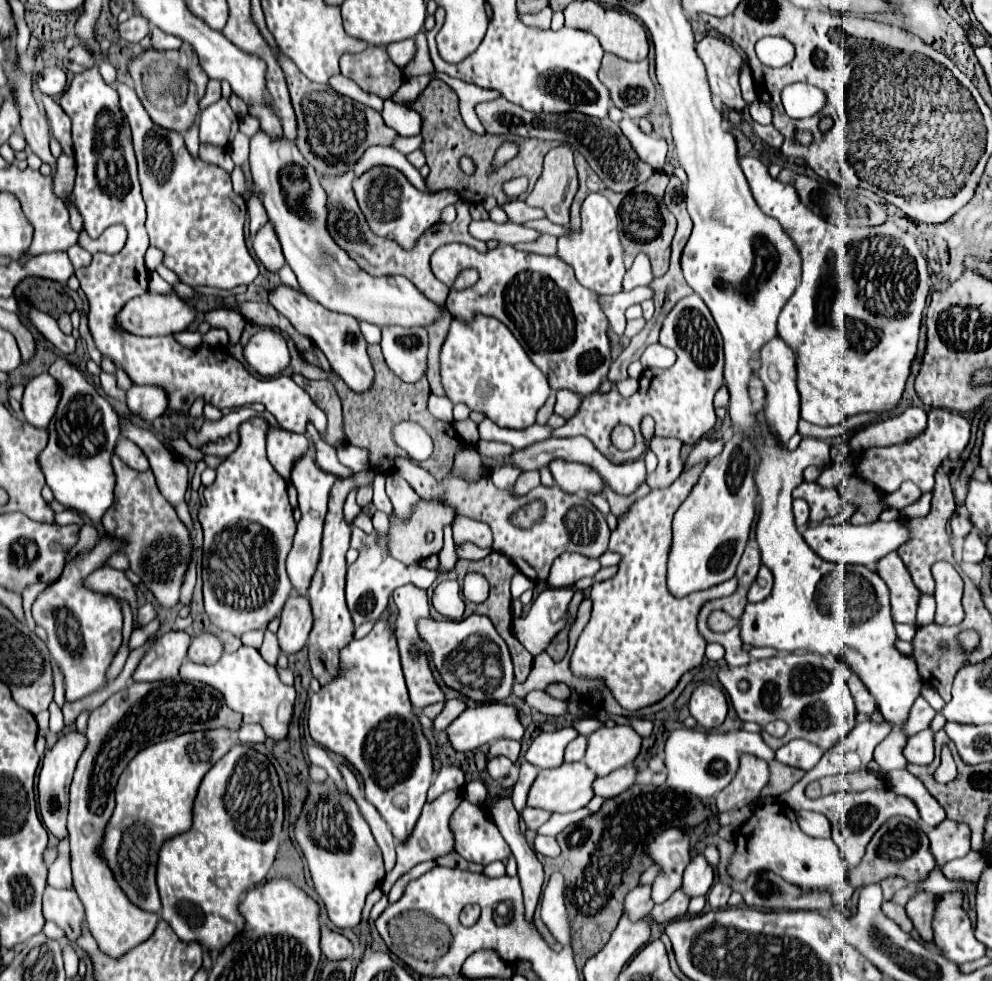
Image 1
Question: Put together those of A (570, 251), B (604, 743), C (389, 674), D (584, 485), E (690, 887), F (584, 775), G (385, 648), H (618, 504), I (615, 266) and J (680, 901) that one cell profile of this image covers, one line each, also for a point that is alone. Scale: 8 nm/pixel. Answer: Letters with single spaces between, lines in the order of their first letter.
A I
B
C G
D
E
F
H
J

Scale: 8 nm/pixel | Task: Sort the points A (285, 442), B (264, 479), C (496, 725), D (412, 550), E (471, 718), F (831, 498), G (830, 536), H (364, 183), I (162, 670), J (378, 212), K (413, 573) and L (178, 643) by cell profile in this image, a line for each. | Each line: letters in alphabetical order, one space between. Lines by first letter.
A
B
C E
D
F
G
H J
I L
K

